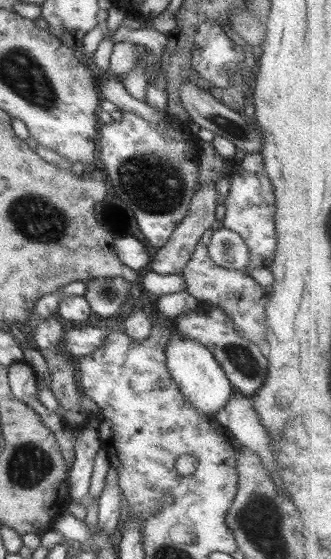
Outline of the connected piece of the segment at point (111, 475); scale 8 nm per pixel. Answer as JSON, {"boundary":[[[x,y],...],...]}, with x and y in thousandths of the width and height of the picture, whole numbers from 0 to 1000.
{"boundary":[[[338,832],[317,860],[323,860],[320,873],[296,889],[296,939],[314,946],[320,957],[338,957],[356,950],[350,943],[363,936],[372,907],[372,882],[353,864],[353,843]]]}

